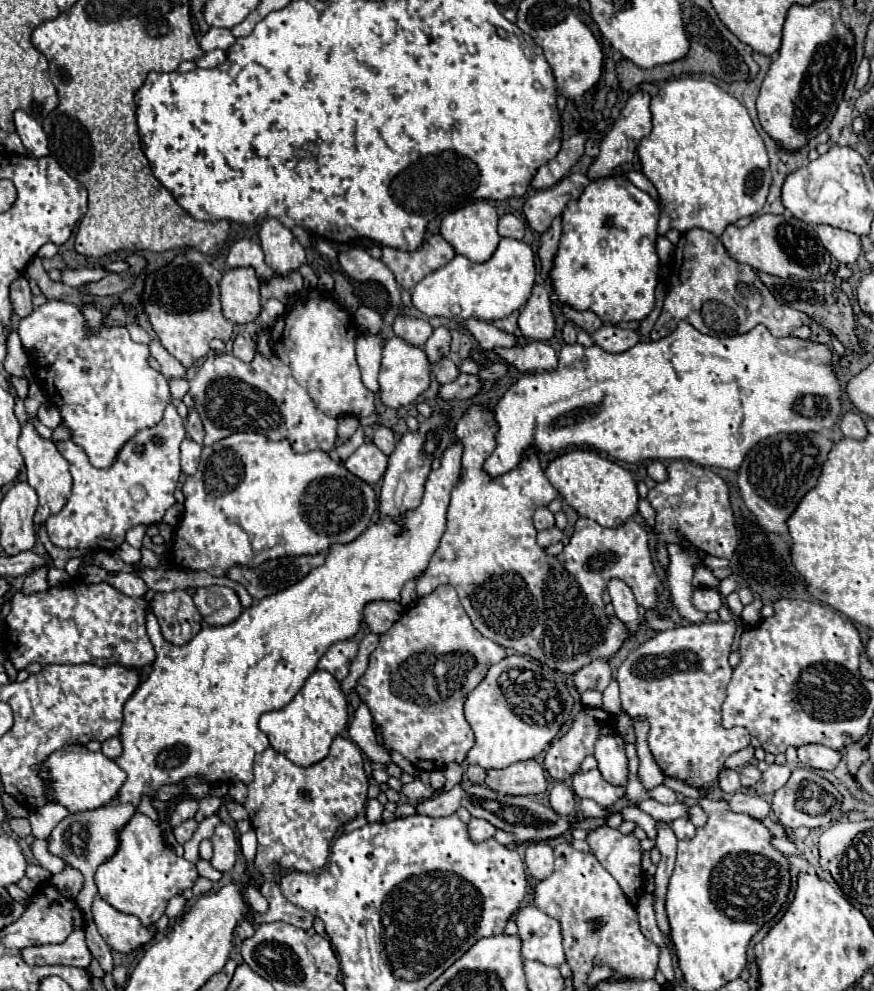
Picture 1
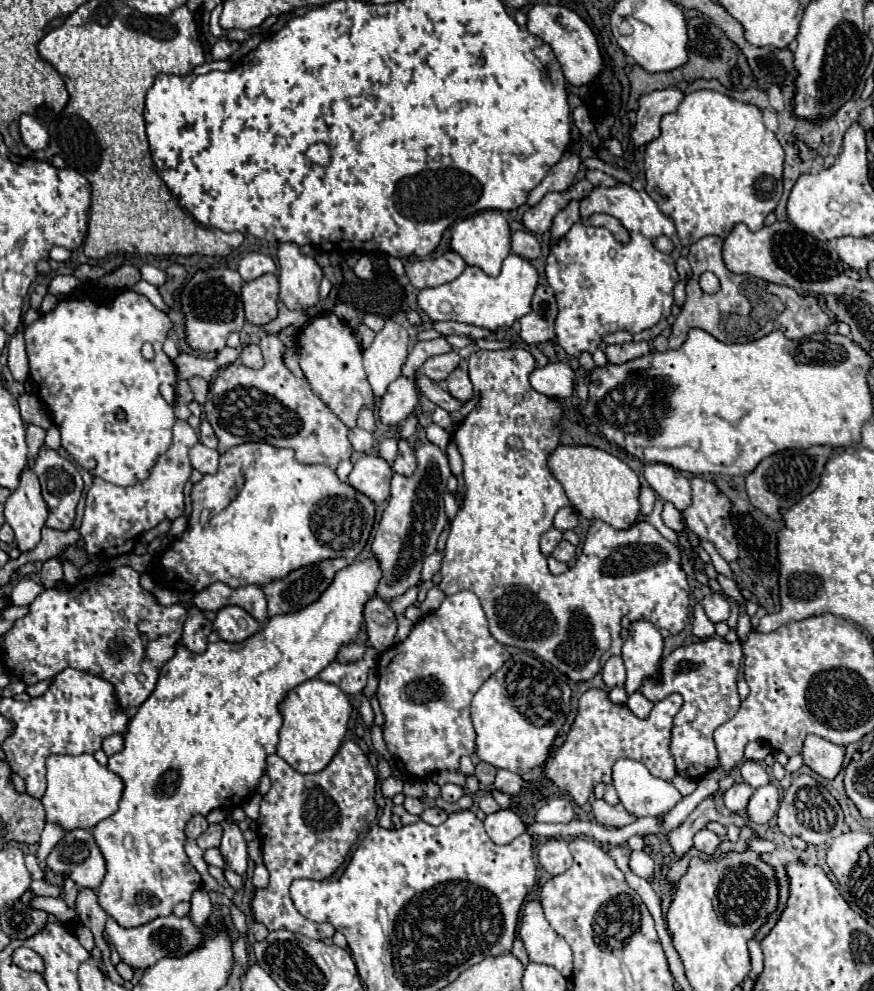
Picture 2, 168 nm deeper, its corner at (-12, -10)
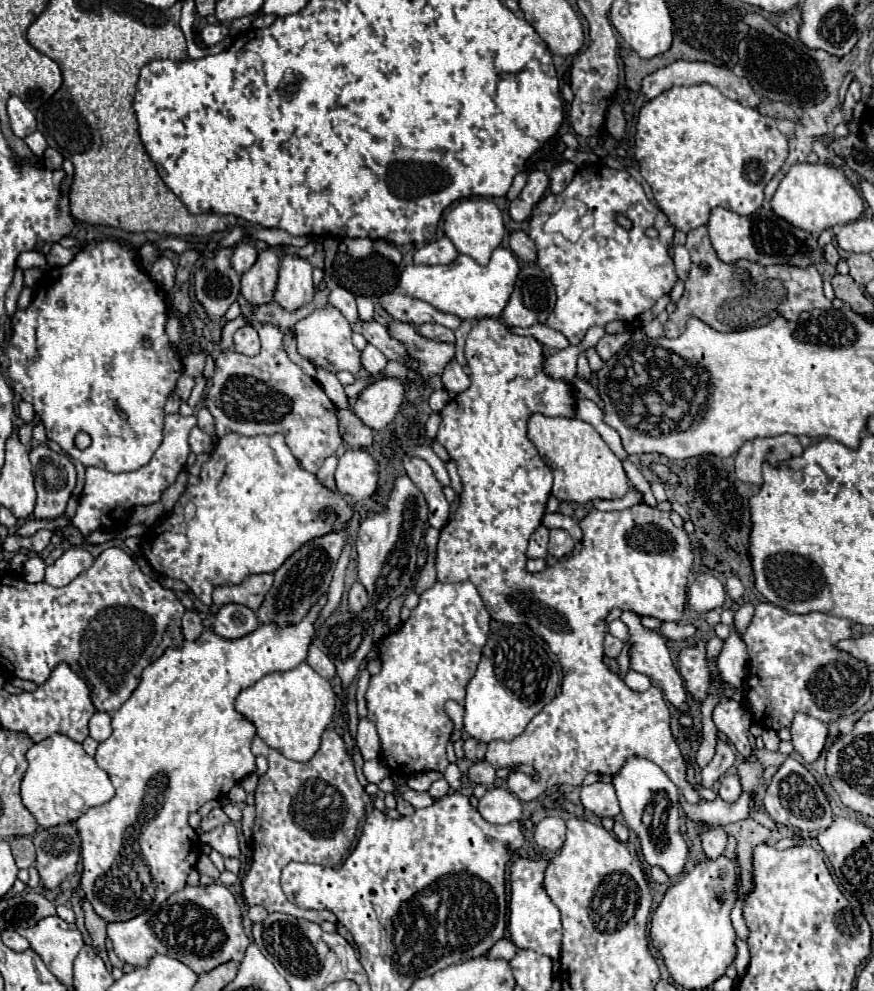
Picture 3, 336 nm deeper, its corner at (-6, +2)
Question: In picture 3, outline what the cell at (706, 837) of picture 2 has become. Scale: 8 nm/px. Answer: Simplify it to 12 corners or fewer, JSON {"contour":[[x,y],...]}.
{"contour":[[722,827],[702,833],[702,849],[708,859],[724,855],[728,833]]}

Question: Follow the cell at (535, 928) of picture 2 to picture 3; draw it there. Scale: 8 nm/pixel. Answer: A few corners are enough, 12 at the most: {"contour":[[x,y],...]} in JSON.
{"contour":[[550,859],[510,863],[510,939],[560,957],[562,921],[544,889]]}

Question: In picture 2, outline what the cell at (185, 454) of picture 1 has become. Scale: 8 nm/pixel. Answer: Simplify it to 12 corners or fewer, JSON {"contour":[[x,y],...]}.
{"contour":[[200,441],[190,449],[190,463],[202,475],[218,471],[218,451]]}

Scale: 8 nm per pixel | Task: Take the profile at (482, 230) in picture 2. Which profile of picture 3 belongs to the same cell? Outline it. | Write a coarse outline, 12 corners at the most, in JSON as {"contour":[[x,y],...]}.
{"contour":[[488,199],[448,211],[444,233],[458,253],[490,261],[504,237],[502,213]]}

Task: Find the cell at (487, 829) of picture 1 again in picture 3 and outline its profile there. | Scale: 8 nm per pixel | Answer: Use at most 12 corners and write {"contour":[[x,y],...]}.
{"contour":[[488,789],[478,813],[488,823],[522,817],[522,801],[508,789]]}

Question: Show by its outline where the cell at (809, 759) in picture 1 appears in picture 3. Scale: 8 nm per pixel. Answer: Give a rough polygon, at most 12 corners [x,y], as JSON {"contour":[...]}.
{"contour":[[806,713],[792,719],[794,749],[816,761],[828,727]]}

